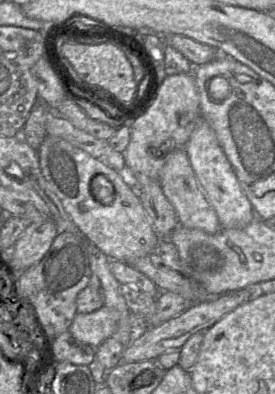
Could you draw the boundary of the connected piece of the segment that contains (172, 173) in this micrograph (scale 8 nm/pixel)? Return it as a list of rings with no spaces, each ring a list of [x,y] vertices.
[[[184,148],[175,149],[166,156],[160,185],[164,195],[174,207],[180,225],[201,229],[209,234],[215,234],[221,230],[218,217],[198,184]]]

